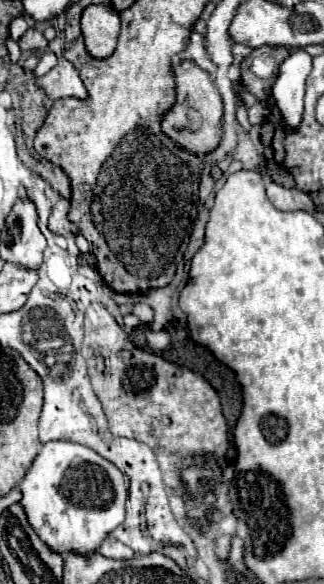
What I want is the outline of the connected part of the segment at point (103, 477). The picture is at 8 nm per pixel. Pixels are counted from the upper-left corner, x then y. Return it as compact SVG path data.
M51 440L43 444L19 488L29 524L55 552L93 552L125 520L127 476L91 448L75 442Z

